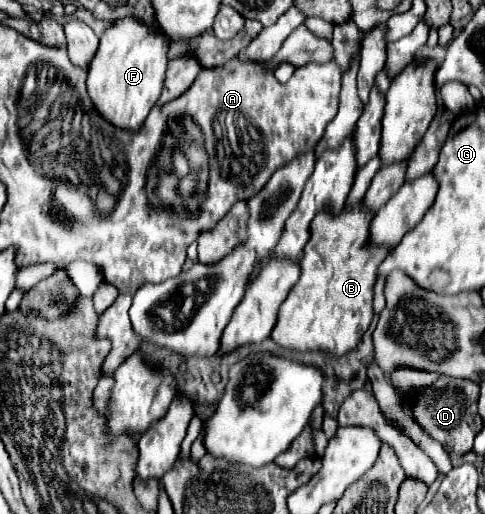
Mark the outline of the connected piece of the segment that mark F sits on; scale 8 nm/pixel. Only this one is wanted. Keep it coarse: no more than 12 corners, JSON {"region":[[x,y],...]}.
{"region":[[134,18],[104,32],[86,80],[104,120],[140,130],[166,40]]}

